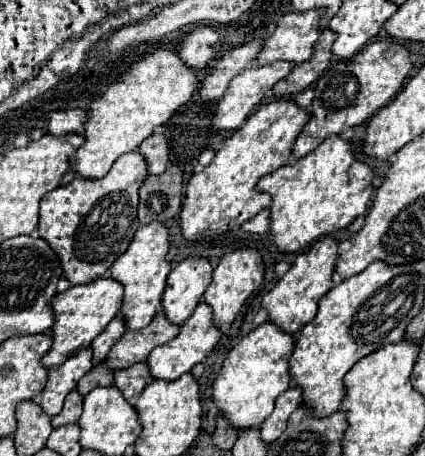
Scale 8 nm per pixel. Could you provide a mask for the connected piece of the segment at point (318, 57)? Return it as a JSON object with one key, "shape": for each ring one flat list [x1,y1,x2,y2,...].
{"shape":[[325,29,315,43,315,53,311,55,311,59,295,65,293,71,283,81,275,83,273,87,275,97,291,97,313,85,329,65,333,41,335,41,335,33,331,33,331,29]]}

